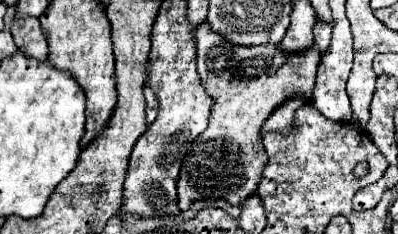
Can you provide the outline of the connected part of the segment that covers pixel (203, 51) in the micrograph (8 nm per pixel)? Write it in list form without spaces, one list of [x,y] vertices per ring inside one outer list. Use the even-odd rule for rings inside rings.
[[[208,24],[198,26],[194,38],[196,38],[196,50],[198,50],[198,74],[200,74],[202,86],[212,96],[214,106],[212,106],[212,116],[206,132],[190,144],[190,150],[184,156],[180,180],[178,180],[178,206],[180,210],[188,210],[196,200],[202,200],[202,198],[204,200],[220,198],[232,206],[240,206],[248,196],[252,196],[258,190],[262,172],[268,162],[260,140],[260,128],[266,116],[270,116],[276,106],[280,106],[284,100],[288,100],[294,94],[310,96],[321,54],[316,44],[304,50],[302,54],[284,54],[274,44],[254,46],[254,48],[236,46],[224,40],[220,34],[212,32]]]

